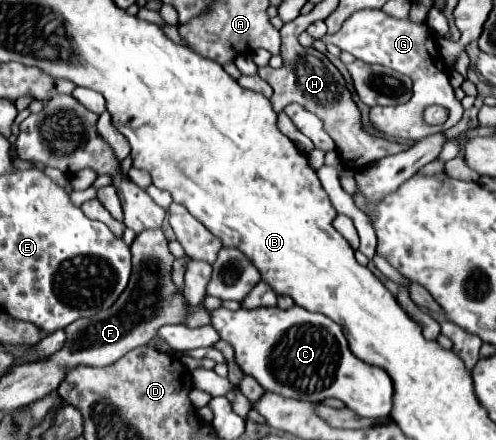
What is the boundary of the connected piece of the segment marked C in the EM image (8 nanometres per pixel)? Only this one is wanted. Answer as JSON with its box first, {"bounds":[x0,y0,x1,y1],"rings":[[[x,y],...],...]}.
{"bounds":[211,306,393,418],"rings":[[[293,306],[289,310],[281,308],[257,308],[245,310],[239,308],[231,312],[219,308],[211,312],[211,326],[219,332],[221,340],[229,342],[235,350],[235,362],[245,374],[251,374],[265,390],[281,394],[285,398],[299,398],[309,402],[321,402],[325,398],[339,398],[361,418],[387,418],[393,408],[393,382],[389,374],[381,368],[369,366],[363,360],[355,358],[347,346],[335,346],[335,340],[345,340],[343,330],[337,322],[329,320],[323,314],[309,312],[305,308]]]}

